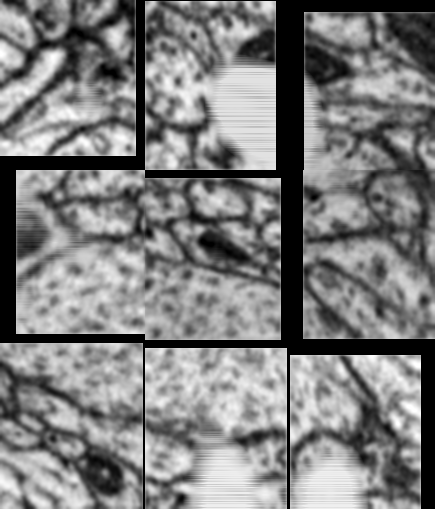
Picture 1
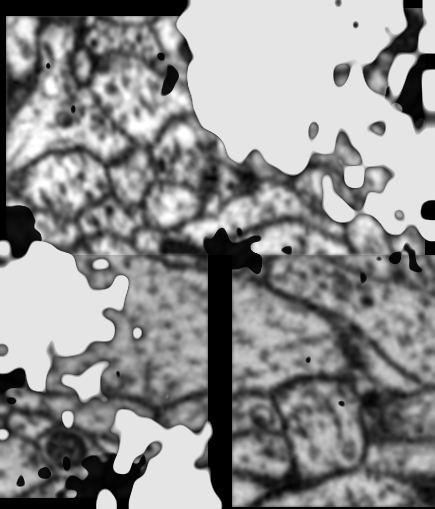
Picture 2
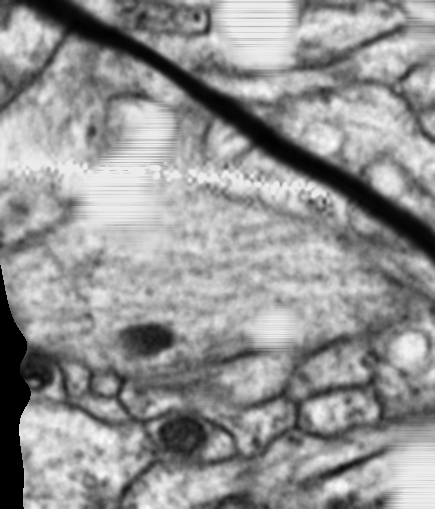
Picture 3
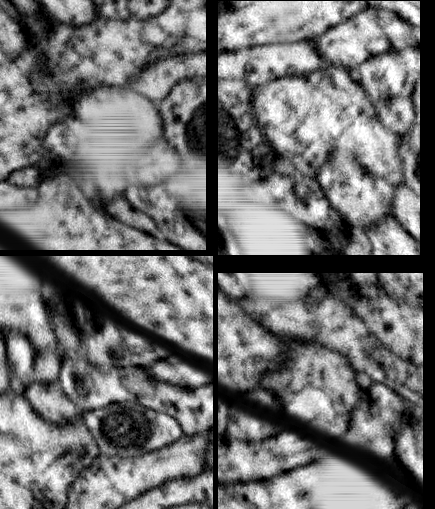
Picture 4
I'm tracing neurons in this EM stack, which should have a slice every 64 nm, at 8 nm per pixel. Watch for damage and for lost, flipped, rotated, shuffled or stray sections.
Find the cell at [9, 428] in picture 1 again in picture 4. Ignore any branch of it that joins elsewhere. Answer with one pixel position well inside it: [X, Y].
[51, 402]

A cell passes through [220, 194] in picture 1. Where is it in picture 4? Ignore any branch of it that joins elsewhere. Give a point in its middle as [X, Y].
[151, 166]

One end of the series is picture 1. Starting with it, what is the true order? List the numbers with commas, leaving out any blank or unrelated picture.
1, 2, 3, 4

